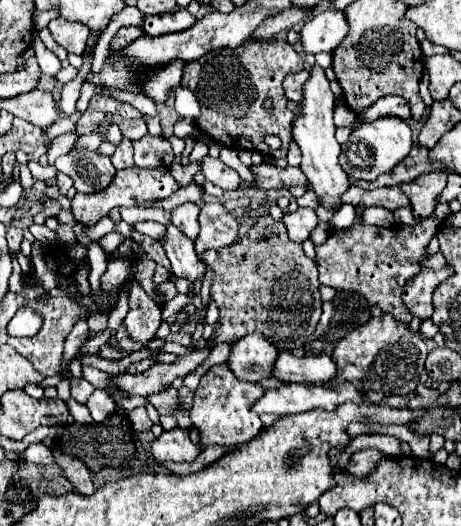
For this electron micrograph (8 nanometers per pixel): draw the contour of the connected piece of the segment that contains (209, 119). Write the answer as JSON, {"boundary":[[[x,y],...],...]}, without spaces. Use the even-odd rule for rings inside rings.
{"boundary":[[[280,39],[246,41],[236,49],[216,49],[202,55],[198,61],[186,63],[182,75],[182,87],[188,87],[202,105],[202,115],[196,119],[200,131],[218,143],[234,149],[258,151],[268,157],[286,157],[292,143],[292,111],[288,111],[282,79],[288,73],[302,71],[302,57]],[[264,99],[272,99],[274,115],[264,113]],[[264,135],[276,135],[282,139],[280,151],[270,151],[262,141]]]}

